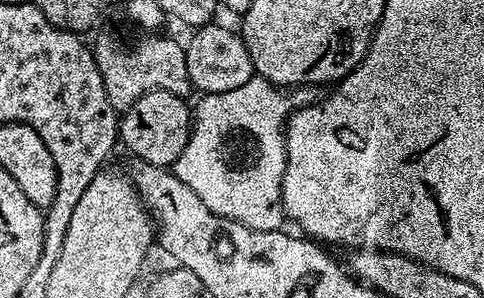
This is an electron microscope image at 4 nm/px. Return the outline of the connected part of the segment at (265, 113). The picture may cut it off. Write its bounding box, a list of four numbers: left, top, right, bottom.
[171,76,321,230]

